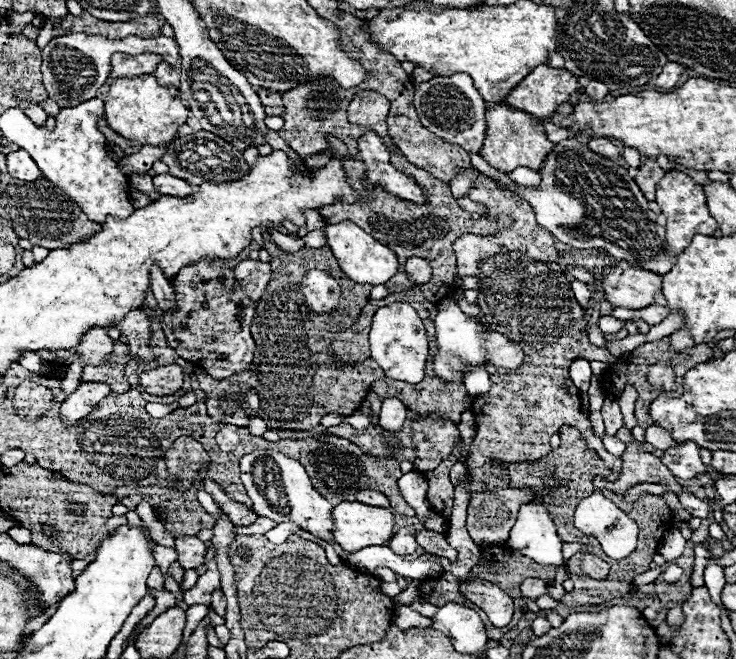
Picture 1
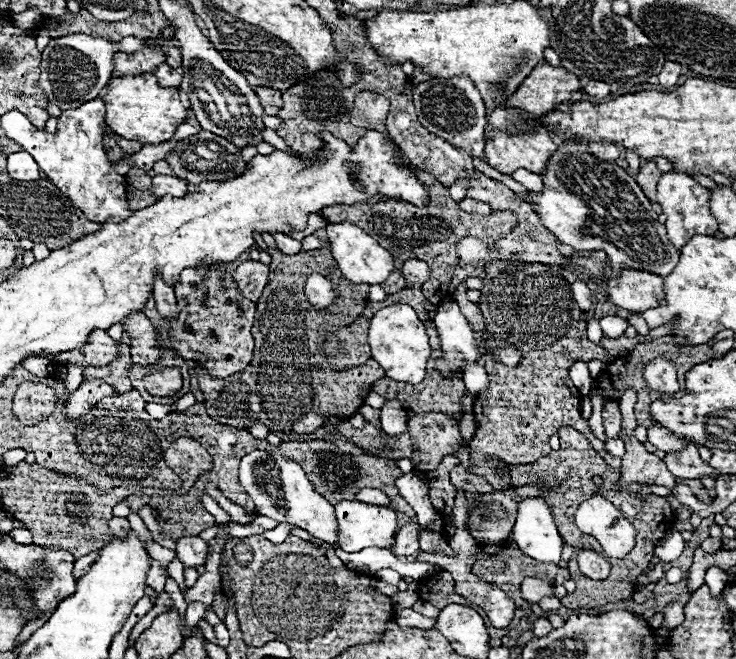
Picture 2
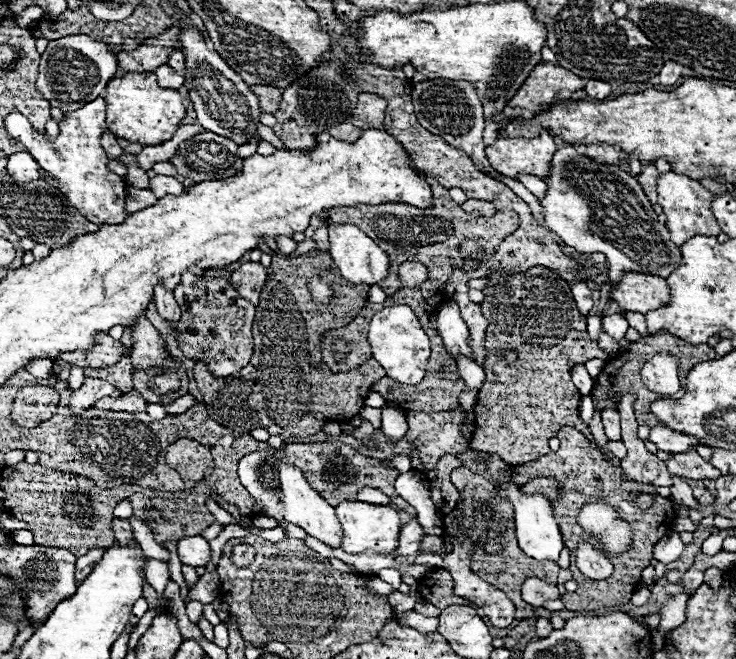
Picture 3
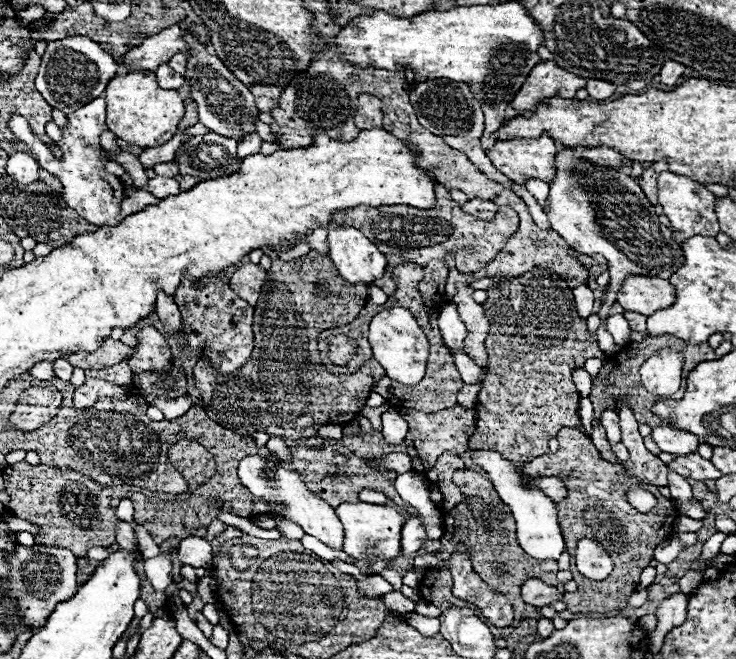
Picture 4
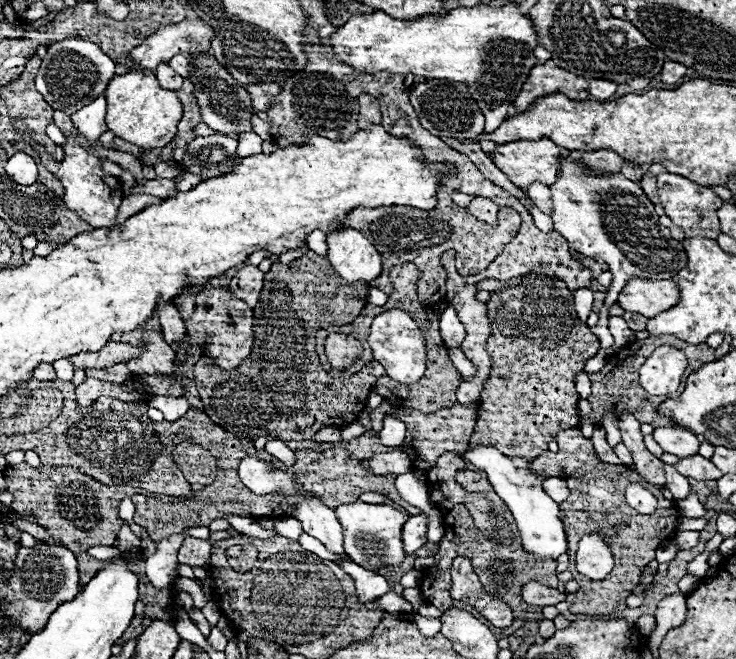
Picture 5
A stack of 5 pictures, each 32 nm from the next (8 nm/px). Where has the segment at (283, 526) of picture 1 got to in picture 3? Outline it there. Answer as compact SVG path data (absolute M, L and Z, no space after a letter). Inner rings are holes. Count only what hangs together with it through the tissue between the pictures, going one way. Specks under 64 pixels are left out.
M280 525L269 530L252 530L252 534L261 536L262 538L272 542L279 542L286 537L285 528Z

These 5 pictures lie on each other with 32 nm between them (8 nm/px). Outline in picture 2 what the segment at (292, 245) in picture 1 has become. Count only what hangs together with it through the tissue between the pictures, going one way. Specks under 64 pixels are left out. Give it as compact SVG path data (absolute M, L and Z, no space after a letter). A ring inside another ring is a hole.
M276 233L273 237L276 241L278 249L284 254L292 255L301 250L302 241L295 240L291 236L284 235L282 233Z

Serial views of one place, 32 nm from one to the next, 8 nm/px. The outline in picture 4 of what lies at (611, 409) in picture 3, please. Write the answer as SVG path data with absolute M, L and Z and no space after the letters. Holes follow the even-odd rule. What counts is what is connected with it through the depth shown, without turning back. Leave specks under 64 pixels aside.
M604 410L602 412L602 418L600 418L602 426L606 428L606 434L608 434L608 440L610 444L618 442L620 440L620 426L618 426L618 412L616 410Z

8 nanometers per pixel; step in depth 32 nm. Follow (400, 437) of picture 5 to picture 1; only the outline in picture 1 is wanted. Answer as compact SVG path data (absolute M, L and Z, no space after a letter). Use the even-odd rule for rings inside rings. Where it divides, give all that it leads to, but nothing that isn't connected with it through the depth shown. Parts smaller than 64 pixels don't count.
M384 398L382 410L380 410L380 426L390 432L402 430L402 424L406 420L406 406L398 398Z

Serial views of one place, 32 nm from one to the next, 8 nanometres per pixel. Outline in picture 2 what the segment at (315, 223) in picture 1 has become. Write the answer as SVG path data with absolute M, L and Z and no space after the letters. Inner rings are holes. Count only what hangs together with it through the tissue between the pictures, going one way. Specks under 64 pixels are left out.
M311 213L308 218L307 228L305 229L305 235L312 234L315 230L325 228L327 221L317 213Z

